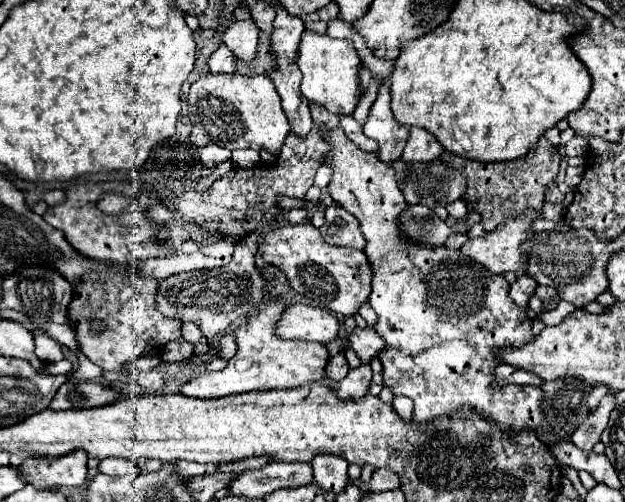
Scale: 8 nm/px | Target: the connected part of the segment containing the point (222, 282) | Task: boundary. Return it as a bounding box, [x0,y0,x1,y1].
[155,233,265,339]

